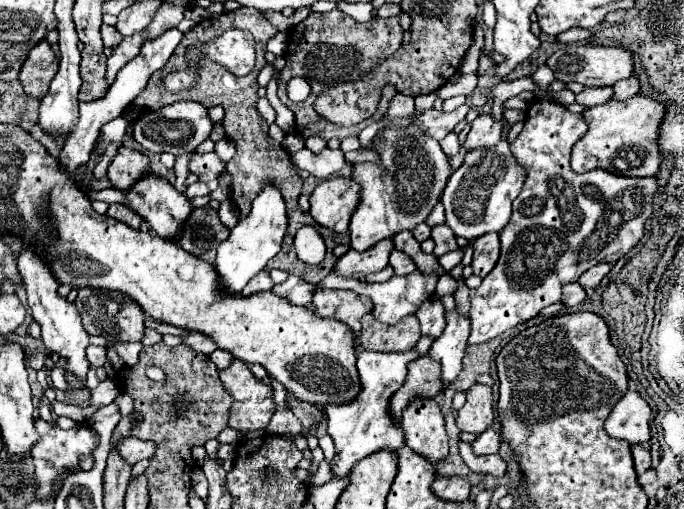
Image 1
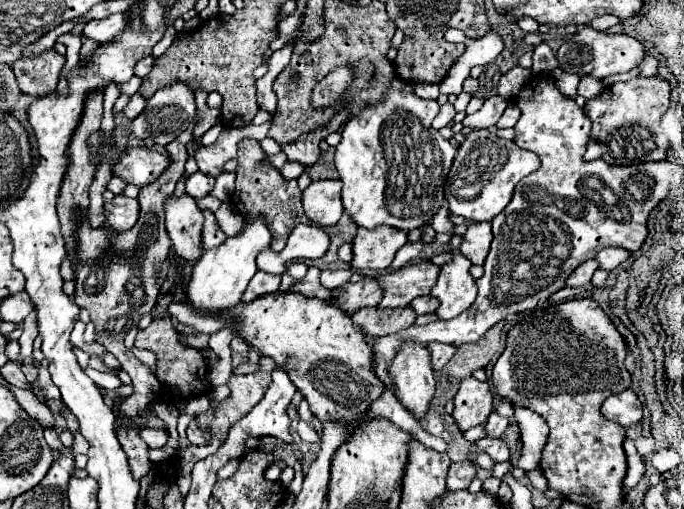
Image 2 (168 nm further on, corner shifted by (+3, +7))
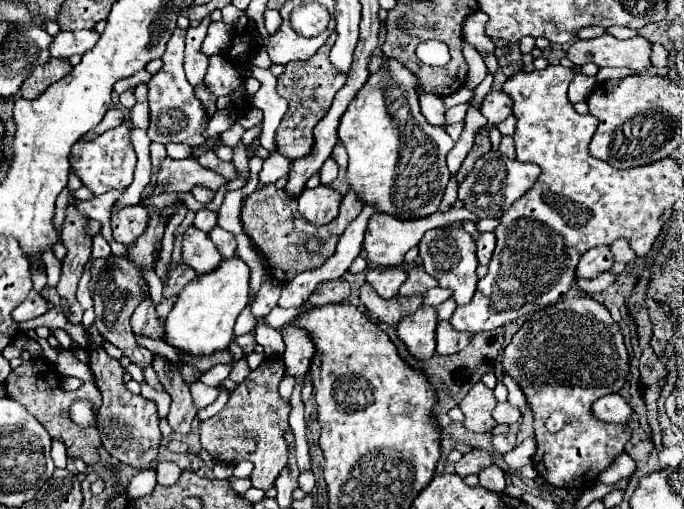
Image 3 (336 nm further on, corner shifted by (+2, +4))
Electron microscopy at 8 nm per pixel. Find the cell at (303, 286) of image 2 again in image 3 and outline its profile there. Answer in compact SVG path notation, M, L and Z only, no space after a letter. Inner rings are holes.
M344 278L322 282L314 294L310 296L312 306L324 306L324 304L334 304L334 302L344 302L350 296L350 284Z

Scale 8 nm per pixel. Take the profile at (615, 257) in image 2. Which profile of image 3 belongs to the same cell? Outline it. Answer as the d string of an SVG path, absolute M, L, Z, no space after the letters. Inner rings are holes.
M618 238L618 240L614 240L610 248L612 248L612 252L614 252L614 260L630 262L630 260L636 258L636 254L634 254L634 250L630 248L630 244L628 244L626 238Z

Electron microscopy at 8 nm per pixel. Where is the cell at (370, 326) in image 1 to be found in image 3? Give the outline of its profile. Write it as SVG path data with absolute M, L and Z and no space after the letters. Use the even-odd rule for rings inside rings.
M362 284L360 288L360 302L366 306L368 314L378 322L384 324L398 324L402 316L416 312L422 306L422 296L392 296L392 298L382 298L370 284Z

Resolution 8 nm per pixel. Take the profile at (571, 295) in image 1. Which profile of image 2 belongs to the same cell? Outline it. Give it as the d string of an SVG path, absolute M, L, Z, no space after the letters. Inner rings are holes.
M593 259L585 261L583 265L579 265L577 271L573 271L569 275L569 279L565 281L565 287L583 287L583 285L587 285L591 281L591 275L595 273L595 269L597 269L597 261L593 261Z

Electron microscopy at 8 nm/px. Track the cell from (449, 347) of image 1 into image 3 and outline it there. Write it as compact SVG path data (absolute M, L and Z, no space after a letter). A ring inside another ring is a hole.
M432 228L424 234L422 242L418 244L420 258L422 258L422 268L432 274L438 280L438 286L452 288L454 290L454 300L458 306L470 302L476 290L476 244L474 238L464 230L464 228Z

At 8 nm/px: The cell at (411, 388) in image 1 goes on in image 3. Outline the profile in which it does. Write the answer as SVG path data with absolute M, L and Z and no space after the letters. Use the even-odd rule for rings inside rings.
M442 320L436 328L436 352L446 356L446 354L454 354L462 348L466 348L466 344L470 342L470 334L468 332L458 332L454 330L454 326L448 320Z

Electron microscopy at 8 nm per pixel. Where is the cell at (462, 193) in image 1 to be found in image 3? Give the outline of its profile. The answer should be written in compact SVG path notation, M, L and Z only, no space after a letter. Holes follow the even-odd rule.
M488 152L488 156L478 158L474 172L458 186L458 198L464 200L466 210L474 212L478 218L500 218L520 196L524 196L540 176L540 166L530 162L508 160L500 152Z

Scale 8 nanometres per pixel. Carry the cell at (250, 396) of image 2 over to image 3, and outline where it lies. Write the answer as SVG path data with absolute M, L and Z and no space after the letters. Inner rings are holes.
M268 356L264 362L252 370L242 384L230 394L226 406L210 420L200 424L200 442L216 460L226 464L238 464L248 460L254 464L250 482L254 488L270 490L288 464L288 442L284 434L290 430L288 414L292 410L290 402L278 394L278 384L284 376L284 362L278 356Z

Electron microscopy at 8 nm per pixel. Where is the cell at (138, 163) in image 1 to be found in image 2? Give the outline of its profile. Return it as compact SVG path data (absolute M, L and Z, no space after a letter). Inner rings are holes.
M127 147L113 167L115 177L137 187L153 183L169 165L169 157L145 147ZM155 157L155 159L153 159Z

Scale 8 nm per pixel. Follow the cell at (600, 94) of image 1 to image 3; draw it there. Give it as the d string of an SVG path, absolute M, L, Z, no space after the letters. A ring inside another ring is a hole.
M576 70L574 80L572 80L570 88L568 88L568 98L570 98L570 102L576 104L576 102L586 100L586 98L590 96L590 92L594 90L594 86L596 86L596 78L592 78L592 76L584 76L582 72Z

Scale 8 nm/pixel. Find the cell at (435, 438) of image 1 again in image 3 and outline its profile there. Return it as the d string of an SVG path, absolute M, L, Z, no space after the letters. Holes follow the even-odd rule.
M420 306L414 314L404 316L398 322L398 336L400 340L408 346L410 354L428 360L436 352L436 330L438 318L436 318L436 308L432 306Z

